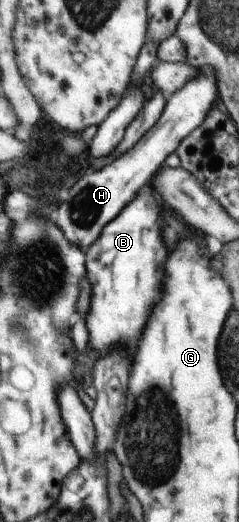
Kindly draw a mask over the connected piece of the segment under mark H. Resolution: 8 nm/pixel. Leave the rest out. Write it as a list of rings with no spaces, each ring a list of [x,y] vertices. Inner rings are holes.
[[[198,67],[198,76],[186,82],[166,101],[164,112],[158,122],[132,146],[128,152],[118,156],[114,162],[85,174],[64,191],[64,198],[54,212],[54,224],[64,232],[70,244],[76,244],[86,252],[101,235],[102,230],[112,222],[124,207],[138,196],[138,193],[152,180],[154,172],[164,164],[164,160],[175,152],[178,145],[204,124],[206,114],[219,105],[216,72],[212,67]]]

